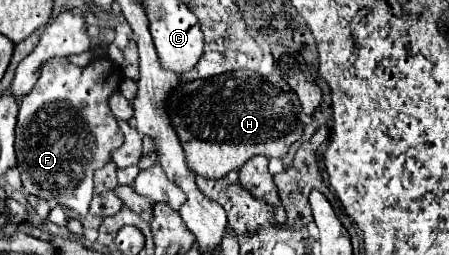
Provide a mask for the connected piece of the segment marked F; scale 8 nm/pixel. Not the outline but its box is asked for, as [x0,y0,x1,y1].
[16,57,122,215]

